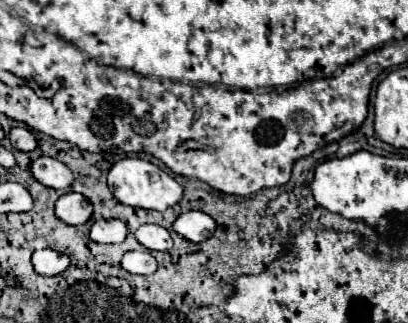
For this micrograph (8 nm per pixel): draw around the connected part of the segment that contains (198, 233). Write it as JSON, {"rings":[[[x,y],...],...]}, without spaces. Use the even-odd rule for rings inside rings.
{"rings":[[[191,210],[187,214],[181,214],[175,220],[173,230],[179,236],[191,240],[191,242],[203,242],[203,240],[207,240],[207,238],[213,236],[215,226],[217,224],[215,224],[215,220],[211,216],[207,216],[203,212],[197,212],[197,210]]]}

